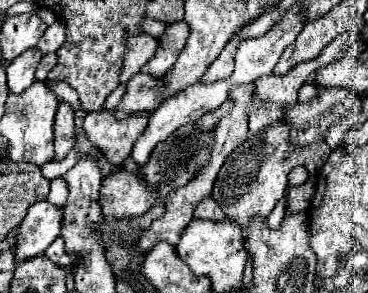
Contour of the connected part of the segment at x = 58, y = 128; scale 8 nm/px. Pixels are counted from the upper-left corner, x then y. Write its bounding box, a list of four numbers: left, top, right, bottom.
[54,101,76,161]

